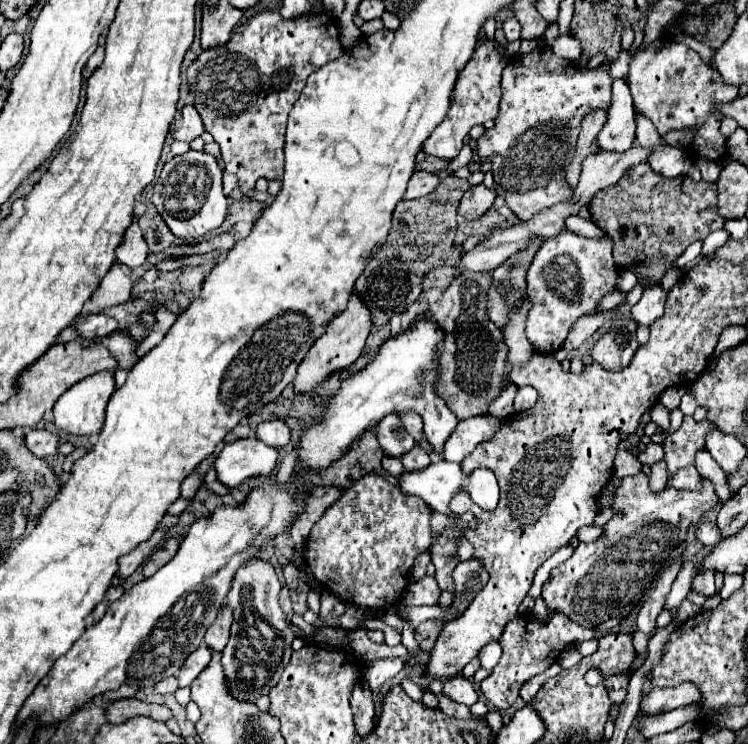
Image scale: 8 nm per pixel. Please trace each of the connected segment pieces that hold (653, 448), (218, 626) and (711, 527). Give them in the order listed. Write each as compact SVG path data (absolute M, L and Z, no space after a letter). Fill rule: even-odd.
M648 443L648 445L646 445L646 451L644 451L644 455L642 455L642 453L638 455L638 461L640 461L642 465L648 465L648 467L652 467L652 465L654 465L654 463L658 463L662 457L664 457L662 445Z
M228 605L222 607L222 611L216 615L214 623L208 627L204 636L206 645L222 651L230 638L230 625L232 625L232 611Z
M700 523L694 533L696 533L696 539L704 545L718 545L722 541L716 523Z

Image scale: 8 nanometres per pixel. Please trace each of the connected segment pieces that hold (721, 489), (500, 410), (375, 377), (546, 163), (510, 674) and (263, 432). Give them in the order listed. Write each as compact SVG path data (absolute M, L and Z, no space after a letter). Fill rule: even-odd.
M706 449L698 451L698 455L694 457L694 467L698 469L698 473L702 477L706 477L706 479L710 479L714 483L716 493L724 503L732 497L732 493L728 489L728 483L726 483L726 473L722 471L722 467L718 467L718 463L712 459L712 455Z
M515 384L509 385L498 398L492 401L487 414L502 420L512 415L514 413L513 400L518 389L519 387Z
M420 319L402 335L388 339L366 369L356 373L354 377L344 379L340 393L330 401L324 421L306 429L306 433L302 435L298 447L298 473L302 473L306 467L314 471L326 469L332 461L340 459L348 451L348 445L354 443L372 423L378 423L388 413L402 411L416 411L424 419L424 433L428 437L432 453L444 457L444 443L456 429L458 419L434 393L434 381L438 377L434 347L442 339L442 329L436 323Z
M538 47L526 55L512 57L510 65L504 69L500 115L496 119L496 125L478 139L478 153L490 159L496 195L504 197L508 209L520 221L530 221L542 209L572 199L572 189L564 179L564 171L574 157L582 119L594 109L608 111L610 107L611 64L612 61L607 60L596 69L588 69L554 55L550 47Z
M552 613L546 623L536 621L532 615L512 619L506 625L506 629L504 629L504 633L500 637L500 645L502 645L502 651L504 651L502 659L494 667L492 675L480 683L480 689L482 689L484 697L498 711L510 709L518 699L520 687L528 679L540 675L542 671L546 671L560 657L560 653L566 649L566 645L578 645L578 643L588 641L592 637L594 637L592 629L582 627L582 625L570 621L566 615L560 615L560 613Z
M282 419L264 421L256 427L256 437L272 447L286 447L290 443L290 427Z

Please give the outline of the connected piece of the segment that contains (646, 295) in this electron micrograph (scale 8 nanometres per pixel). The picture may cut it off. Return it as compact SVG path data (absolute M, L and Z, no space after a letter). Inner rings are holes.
M660 285L644 289L642 299L632 307L634 321L638 325L650 327L658 317L662 317L664 305L666 305L666 297L668 297L668 293Z

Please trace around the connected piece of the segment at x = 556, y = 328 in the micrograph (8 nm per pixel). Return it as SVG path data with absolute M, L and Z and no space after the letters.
M560 231L556 237L550 237L538 249L528 275L528 299L532 309L526 319L526 339L538 353L556 353L574 321L584 315L594 315L596 303L614 291L618 277L616 263L612 259L612 239L586 239L572 231Z

